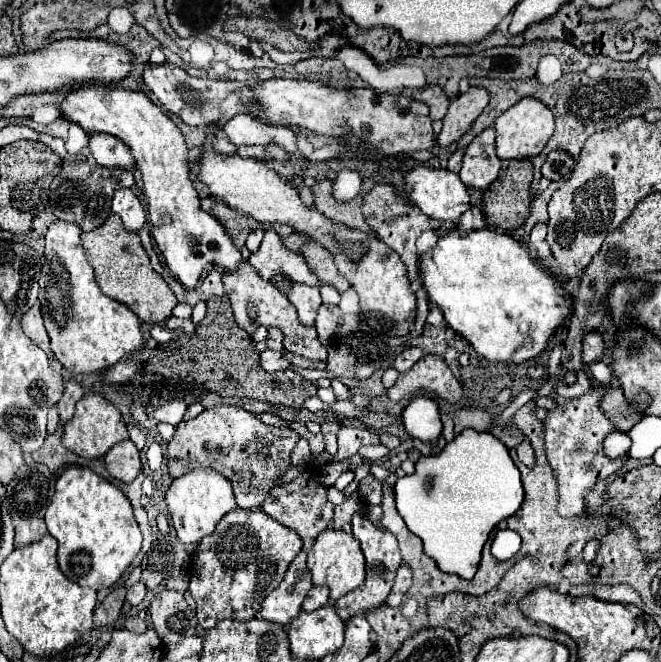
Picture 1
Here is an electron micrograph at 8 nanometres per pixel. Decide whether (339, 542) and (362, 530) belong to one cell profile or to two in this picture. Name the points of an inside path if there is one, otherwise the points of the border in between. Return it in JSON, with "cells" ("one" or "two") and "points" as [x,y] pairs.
{"cells":"two","points":[[332,603],[360,587],[366,579],[366,559],[359,541],[352,534]]}

